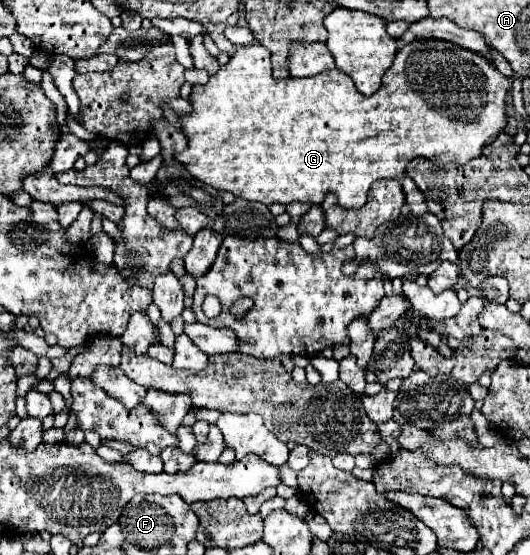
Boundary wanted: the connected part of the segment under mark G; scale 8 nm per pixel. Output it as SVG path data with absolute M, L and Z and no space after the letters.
M421 39L421 41L413 41L403 45L397 55L393 65L389 67L389 71L383 75L383 85L379 91L375 91L373 95L363 95L356 89L353 80L339 71L325 71L321 75L313 75L313 77L305 77L305 79L275 79L273 71L271 71L271 53L269 49L265 49L259 43L247 45L247 47L237 47L235 55L229 59L227 65L223 65L215 75L209 77L209 81L205 85L195 85L191 91L191 105L193 111L189 115L179 115L181 117L181 125L183 125L183 133L189 139L189 145L185 151L177 153L175 159L181 161L185 165L185 169L199 181L221 189L221 191L229 191L233 195L241 195L249 201L259 201L263 205L271 205L271 203L293 203L293 201L307 201L307 203L315 203L319 205L321 199L325 199L327 193L335 193L337 201L341 207L345 209L355 209L359 205L365 205L367 201L367 193L373 185L373 181L381 181L381 179L401 179L405 175L405 169L409 165L409 161L413 161L415 157L427 157L431 161L435 161L437 165L445 165L445 163L457 163L457 165L465 165L471 159L479 157L483 153L483 149L495 141L497 133L501 133L507 125L507 93L511 87L511 79L501 75L497 71L497 67L487 61L483 55L453 45L451 41L441 41L441 39Z

